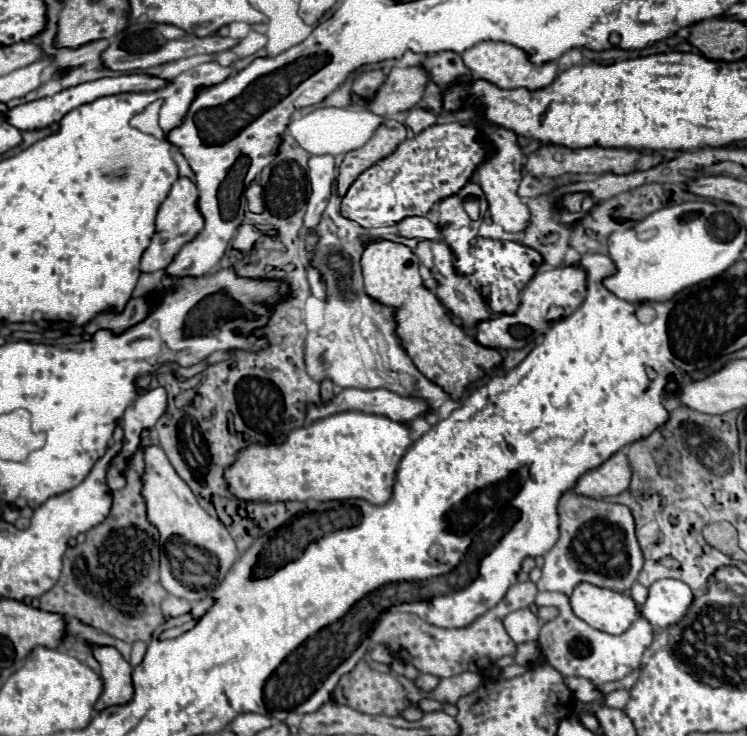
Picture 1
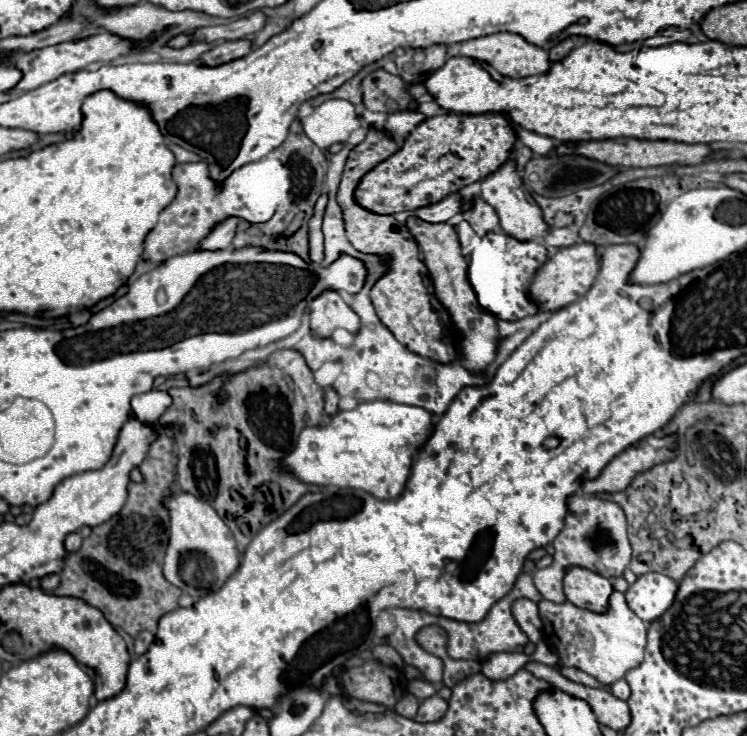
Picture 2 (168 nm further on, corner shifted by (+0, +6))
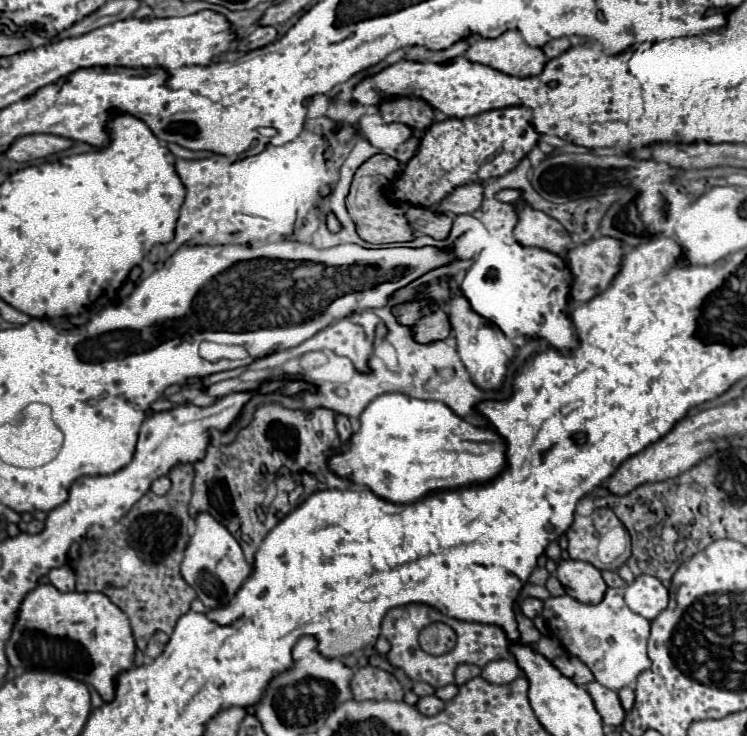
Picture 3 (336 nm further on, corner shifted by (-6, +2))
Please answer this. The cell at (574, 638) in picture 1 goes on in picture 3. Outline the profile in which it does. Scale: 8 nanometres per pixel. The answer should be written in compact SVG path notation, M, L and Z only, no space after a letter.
M608 588L598 604L584 604L568 594L556 598L550 596L544 600L542 616L546 618L548 630L558 636L560 644L570 654L578 656L592 670L594 678L610 690L632 686L638 674L652 664L646 654L650 622L626 606L622 588Z

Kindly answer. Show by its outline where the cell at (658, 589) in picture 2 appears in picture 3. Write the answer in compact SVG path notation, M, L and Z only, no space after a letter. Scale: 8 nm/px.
M638 576L624 588L628 608L648 620L654 620L668 606L668 590L654 576Z

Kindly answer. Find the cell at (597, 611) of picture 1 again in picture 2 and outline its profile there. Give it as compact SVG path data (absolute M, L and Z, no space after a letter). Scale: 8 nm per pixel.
M570 568L564 576L564 594L578 608L604 614L612 592L614 586L608 578L586 568Z

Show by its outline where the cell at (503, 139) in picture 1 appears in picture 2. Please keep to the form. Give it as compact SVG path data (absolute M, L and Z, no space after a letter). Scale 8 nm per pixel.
M508 158L500 166L500 170L496 170L496 172L488 174L484 180L480 180L480 186L482 186L480 196L496 210L496 214L500 218L500 226L508 236L512 236L516 240L538 240L550 232L542 220L540 206L534 202L532 194L524 190L522 178L518 176L518 170L516 170L516 162L512 158Z

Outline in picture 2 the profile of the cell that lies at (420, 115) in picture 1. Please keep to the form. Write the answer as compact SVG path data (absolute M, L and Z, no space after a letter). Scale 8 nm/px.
M364 110L362 112L362 120L368 122L368 124L376 124L378 128L386 130L390 136L398 138L398 136L408 134L420 122L424 122L426 116L422 112L418 112L418 110L402 110L402 112L392 112L388 118L384 118L382 114Z

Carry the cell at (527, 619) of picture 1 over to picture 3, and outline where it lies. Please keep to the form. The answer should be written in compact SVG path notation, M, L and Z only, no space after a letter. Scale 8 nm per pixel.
M524 598L522 604L520 604L520 610L526 618L534 620L538 614L542 614L542 600L538 598Z

